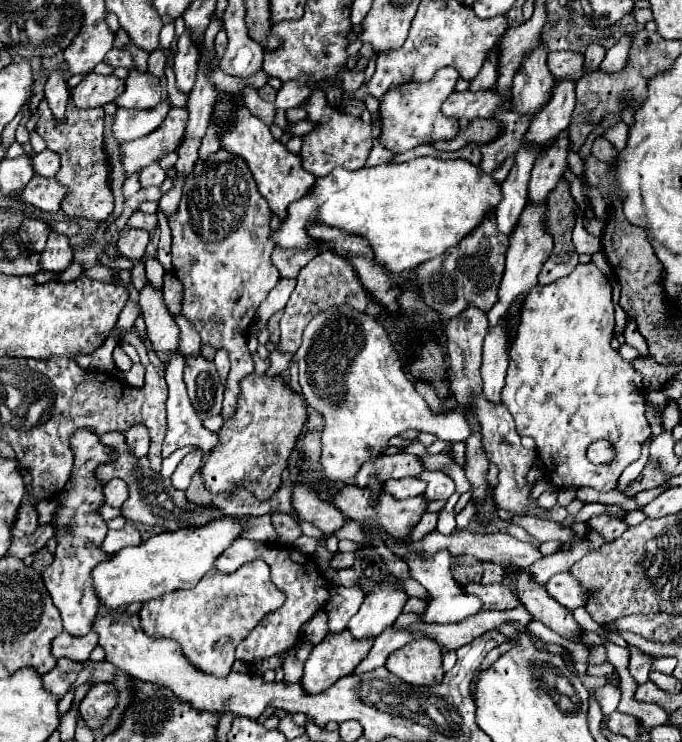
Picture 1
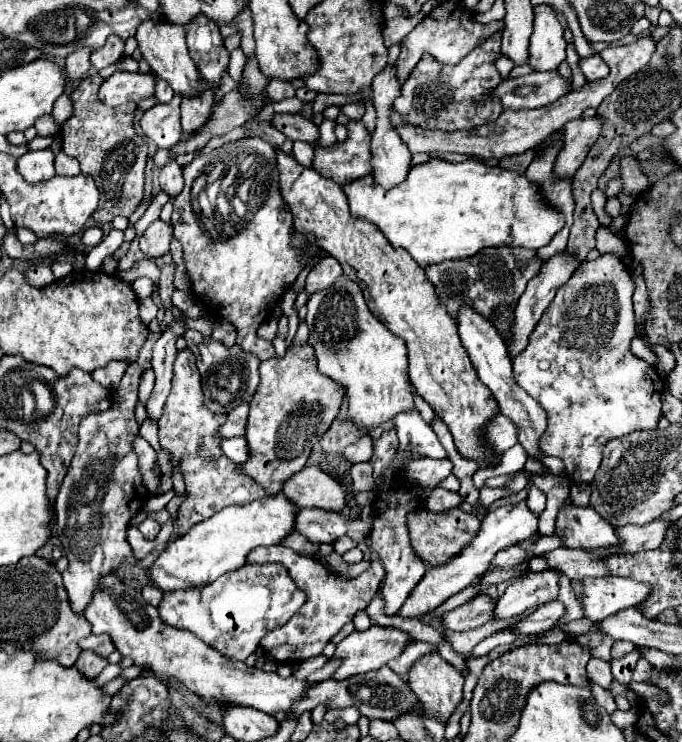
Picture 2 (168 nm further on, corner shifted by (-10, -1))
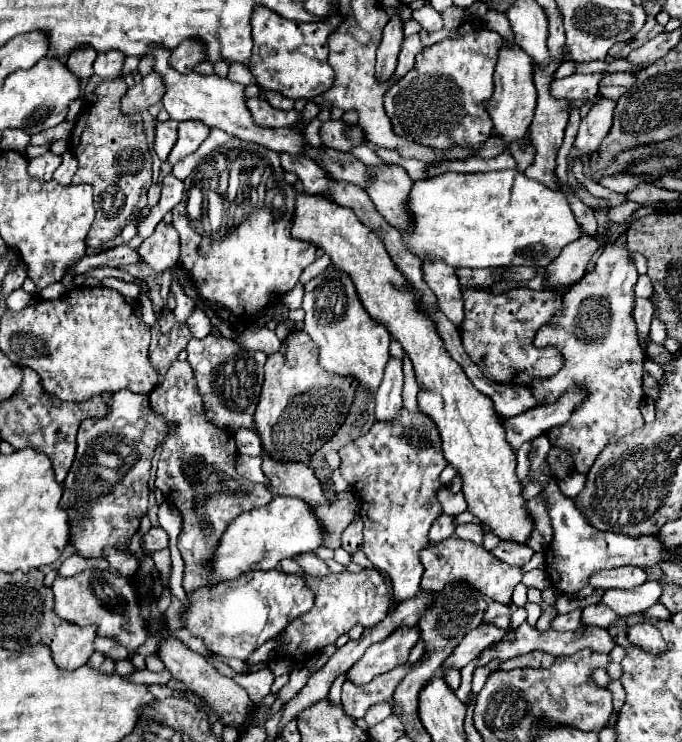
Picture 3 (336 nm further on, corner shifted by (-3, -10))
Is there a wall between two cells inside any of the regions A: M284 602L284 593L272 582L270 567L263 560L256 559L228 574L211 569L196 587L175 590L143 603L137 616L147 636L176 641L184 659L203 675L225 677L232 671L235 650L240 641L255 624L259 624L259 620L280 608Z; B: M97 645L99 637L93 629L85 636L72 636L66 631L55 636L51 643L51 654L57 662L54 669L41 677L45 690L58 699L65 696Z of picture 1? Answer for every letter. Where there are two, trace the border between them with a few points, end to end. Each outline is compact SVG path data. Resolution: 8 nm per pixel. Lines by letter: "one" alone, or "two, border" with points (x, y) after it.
A: one
B: two, border (56, 660), (60, 657), (68, 657), (84, 663)

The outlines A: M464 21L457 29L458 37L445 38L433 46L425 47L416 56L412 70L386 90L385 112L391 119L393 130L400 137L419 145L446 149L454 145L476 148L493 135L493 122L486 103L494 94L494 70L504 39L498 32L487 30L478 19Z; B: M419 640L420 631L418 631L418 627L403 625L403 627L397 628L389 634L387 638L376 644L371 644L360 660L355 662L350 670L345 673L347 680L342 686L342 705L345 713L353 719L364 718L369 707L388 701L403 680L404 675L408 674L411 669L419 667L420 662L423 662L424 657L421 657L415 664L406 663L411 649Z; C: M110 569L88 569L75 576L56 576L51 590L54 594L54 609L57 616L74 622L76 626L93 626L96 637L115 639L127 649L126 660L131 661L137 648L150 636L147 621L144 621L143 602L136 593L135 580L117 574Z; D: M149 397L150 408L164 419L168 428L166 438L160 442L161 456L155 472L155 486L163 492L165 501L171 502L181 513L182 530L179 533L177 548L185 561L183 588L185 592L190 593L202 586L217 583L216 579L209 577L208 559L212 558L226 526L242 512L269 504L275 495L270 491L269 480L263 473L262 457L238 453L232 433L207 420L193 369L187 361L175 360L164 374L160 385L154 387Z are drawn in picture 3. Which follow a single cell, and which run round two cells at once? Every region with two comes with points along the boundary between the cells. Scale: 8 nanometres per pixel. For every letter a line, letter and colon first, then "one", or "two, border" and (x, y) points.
A: one
B: two, border (406, 663), (397, 665), (389, 671), (379, 673), (366, 683), (360, 685), (347, 680)
C: one
D: two, border (238, 453), (234, 467), (239, 475), (243, 479), (259, 482), (267, 486)

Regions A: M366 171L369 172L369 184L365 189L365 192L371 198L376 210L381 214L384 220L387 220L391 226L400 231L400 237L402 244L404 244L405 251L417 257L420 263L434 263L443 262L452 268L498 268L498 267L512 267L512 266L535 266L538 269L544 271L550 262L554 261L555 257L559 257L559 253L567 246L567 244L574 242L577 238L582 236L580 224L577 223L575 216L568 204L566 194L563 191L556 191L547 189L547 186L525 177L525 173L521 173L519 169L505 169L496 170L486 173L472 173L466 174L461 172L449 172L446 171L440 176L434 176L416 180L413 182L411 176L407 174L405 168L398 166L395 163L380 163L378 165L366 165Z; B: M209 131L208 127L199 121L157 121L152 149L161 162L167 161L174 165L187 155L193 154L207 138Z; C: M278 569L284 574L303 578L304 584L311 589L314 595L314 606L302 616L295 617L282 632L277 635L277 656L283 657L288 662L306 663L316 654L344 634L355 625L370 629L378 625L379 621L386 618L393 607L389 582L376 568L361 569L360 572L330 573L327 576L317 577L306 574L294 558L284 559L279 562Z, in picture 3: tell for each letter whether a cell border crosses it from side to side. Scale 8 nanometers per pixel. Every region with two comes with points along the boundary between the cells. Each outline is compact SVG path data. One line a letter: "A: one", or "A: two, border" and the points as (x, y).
A: two, border (413, 182), (405, 203), (409, 223), (399, 230)
B: two, border (178, 123), (177, 137), (166, 160)
C: one

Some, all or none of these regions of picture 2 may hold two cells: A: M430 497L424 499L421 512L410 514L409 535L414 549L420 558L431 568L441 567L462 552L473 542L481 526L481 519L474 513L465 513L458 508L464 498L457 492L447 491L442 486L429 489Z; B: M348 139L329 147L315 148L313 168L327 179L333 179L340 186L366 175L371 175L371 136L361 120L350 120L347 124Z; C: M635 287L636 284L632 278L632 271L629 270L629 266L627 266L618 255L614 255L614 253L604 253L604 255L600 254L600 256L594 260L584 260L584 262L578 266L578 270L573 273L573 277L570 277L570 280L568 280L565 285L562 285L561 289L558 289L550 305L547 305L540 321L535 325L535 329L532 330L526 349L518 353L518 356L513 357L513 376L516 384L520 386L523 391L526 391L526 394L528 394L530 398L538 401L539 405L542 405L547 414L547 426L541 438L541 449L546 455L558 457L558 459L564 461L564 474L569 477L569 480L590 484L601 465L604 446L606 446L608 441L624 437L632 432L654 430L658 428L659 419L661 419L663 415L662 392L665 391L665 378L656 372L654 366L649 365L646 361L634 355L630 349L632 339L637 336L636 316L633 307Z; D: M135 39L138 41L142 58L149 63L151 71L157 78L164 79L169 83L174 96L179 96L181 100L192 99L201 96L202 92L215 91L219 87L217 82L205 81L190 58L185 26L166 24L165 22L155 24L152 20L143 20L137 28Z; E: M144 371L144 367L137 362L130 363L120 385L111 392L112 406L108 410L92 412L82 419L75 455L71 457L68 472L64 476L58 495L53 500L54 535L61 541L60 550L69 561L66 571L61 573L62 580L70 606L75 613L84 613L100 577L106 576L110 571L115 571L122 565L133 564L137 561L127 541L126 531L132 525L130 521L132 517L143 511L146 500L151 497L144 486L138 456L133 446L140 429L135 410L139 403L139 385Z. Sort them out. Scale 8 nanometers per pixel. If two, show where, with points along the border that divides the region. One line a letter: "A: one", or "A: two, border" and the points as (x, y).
A: two, border (424, 508), (434, 512), (444, 512), (451, 508), (457, 508)
B: one
C: one
D: one
E: one

